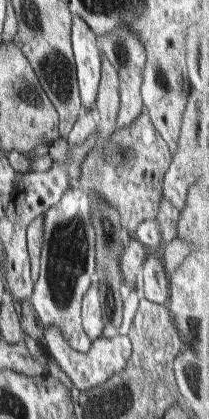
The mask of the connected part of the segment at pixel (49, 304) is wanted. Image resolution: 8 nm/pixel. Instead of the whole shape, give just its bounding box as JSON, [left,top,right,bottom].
[29,187,96,354]

